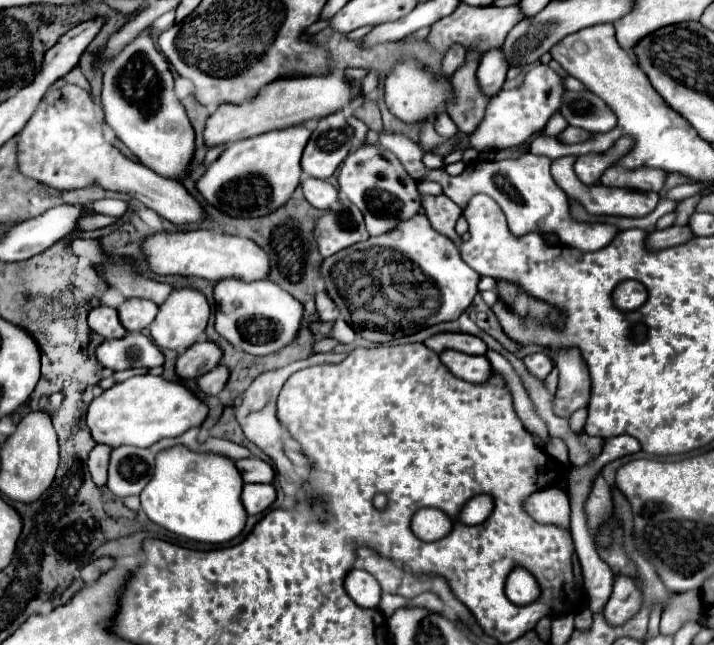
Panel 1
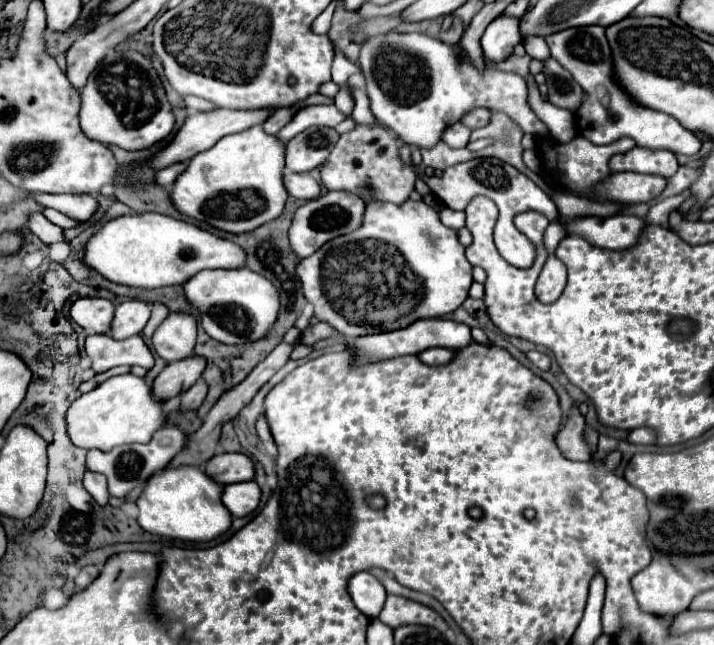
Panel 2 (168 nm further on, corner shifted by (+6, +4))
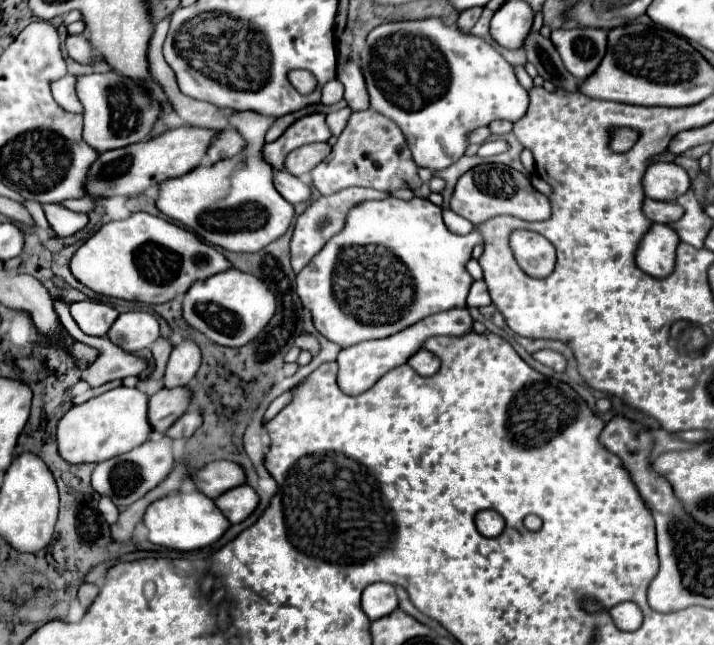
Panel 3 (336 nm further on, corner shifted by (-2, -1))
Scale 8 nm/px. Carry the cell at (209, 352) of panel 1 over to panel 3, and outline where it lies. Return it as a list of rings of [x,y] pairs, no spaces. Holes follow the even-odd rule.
[[[174,387],[160,389],[150,397],[148,403],[148,419],[154,431],[166,431],[184,411],[188,409],[192,399],[190,387]]]

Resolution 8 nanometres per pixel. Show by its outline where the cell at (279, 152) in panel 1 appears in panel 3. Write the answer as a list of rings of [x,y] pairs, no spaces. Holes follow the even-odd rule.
[[[220,109],[220,113],[228,119],[230,127],[234,127],[246,139],[246,147],[238,155],[234,155],[234,159],[224,159],[224,161],[212,163],[212,165],[200,165],[186,175],[166,179],[164,183],[160,183],[160,195],[158,195],[156,207],[166,217],[180,221],[186,229],[194,231],[202,241],[206,241],[210,245],[218,245],[218,247],[224,247],[224,249],[236,251],[236,253],[256,253],[262,247],[266,247],[268,243],[272,243],[274,239],[278,239],[280,235],[284,235],[294,217],[294,205],[288,203],[286,199],[282,199],[282,195],[278,195],[278,191],[274,187],[276,171],[264,159],[264,153],[262,153],[262,149],[266,145],[264,135],[266,135],[268,127],[274,123],[274,119],[254,113],[254,111]]]

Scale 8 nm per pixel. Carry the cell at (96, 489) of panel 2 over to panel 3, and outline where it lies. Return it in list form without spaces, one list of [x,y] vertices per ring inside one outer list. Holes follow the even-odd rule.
[[[102,495],[102,497],[100,497],[100,503],[98,503],[98,509],[100,509],[102,517],[104,517],[110,525],[118,519],[118,507],[112,503],[112,499],[110,499],[110,497]]]

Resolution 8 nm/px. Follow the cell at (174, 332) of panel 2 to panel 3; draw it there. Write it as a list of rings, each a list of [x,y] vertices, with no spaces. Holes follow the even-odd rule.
[[[192,339],[178,341],[172,347],[166,373],[164,373],[164,385],[166,387],[176,387],[176,385],[190,385],[194,379],[198,367],[202,361],[200,347]]]

